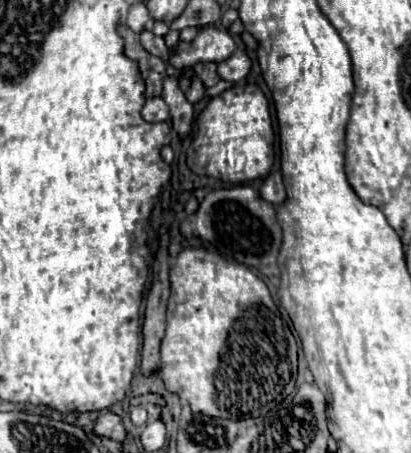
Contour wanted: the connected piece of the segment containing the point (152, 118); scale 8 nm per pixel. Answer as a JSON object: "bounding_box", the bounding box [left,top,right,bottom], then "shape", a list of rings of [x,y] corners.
{"bounding_box":[141,98,169,124],"shape":[[[149,98],[141,110],[143,120],[155,124],[155,122],[165,122],[169,118],[169,108],[161,98]]]}

